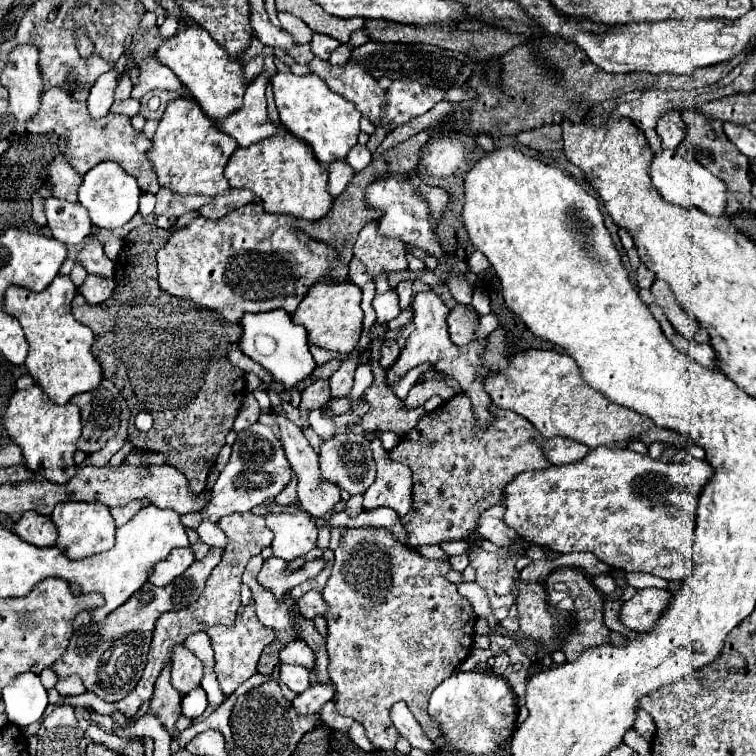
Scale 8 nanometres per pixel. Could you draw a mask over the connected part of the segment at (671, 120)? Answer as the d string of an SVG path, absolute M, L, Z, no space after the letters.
M670 110L670 112L662 114L658 124L656 124L656 132L658 132L660 140L662 140L664 150L676 150L676 146L684 138L684 124L682 124L680 112Z

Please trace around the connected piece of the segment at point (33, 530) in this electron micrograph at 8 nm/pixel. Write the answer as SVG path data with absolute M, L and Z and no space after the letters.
M24 512L14 532L30 544L46 546L46 548L56 546L56 538L58 538L58 530L52 524L50 516L44 516L38 512Z

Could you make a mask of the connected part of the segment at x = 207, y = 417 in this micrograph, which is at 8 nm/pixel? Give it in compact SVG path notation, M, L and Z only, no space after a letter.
M144 224L144 226L140 226L140 228L134 228L134 230L126 236L124 246L122 246L122 252L118 254L118 260L116 260L116 274L114 274L114 278L116 278L116 284L118 284L118 286L116 286L116 292L112 294L112 298L106 300L104 304L92 306L92 304L88 304L88 302L84 300L84 296L76 294L76 296L74 296L74 302L72 302L72 314L74 314L74 318L76 318L78 322L82 322L82 324L86 324L88 328L92 328L94 338L96 338L94 344L92 344L92 354L94 354L94 358L98 360L98 364L100 364L100 368L102 368L102 376L104 376L106 380L110 380L110 382L120 390L122 398L128 402L128 408L130 408L132 416L136 416L136 414L140 414L140 412L150 412L152 418L154 418L154 426L152 426L148 432L140 432L138 428L128 428L128 440L134 444L136 450L142 450L142 452L160 452L160 454L164 454L164 456L166 456L166 464L168 464L168 466L174 466L176 470L180 470L180 472L188 478L192 492L200 494L200 492L206 488L208 472L210 472L212 466L216 464L218 452L220 452L222 446L226 444L224 438L226 438L226 434L232 430L234 418L238 416L238 410L240 410L242 400L244 400L244 394L246 394L244 372L242 372L240 368L234 368L234 366L228 362L228 358L226 358L226 346L240 340L242 328L240 328L240 324L228 324L228 322L224 322L214 310L206 310L206 308L200 310L200 308L194 308L194 306L186 306L184 302L180 302L180 300L176 300L176 298L172 298L172 296L168 296L168 294L164 294L164 292L160 290L160 286L158 286L156 252L168 242L168 236L170 236L170 230L162 230L162 228L154 226L154 224Z

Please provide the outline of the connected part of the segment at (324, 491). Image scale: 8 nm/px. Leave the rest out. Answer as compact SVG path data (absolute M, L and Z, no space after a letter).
M268 392L270 396L270 402L274 406L274 416L276 416L276 422L280 426L280 434L282 434L282 444L284 444L284 450L286 450L286 458L292 466L292 470L298 474L298 502L300 506L310 512L312 516L316 518L324 518L326 514L334 514L336 512L336 504L342 500L340 496L340 490L334 486L334 484L328 484L328 482L320 482L320 468L318 468L318 454L314 452L314 448L310 446L310 442L306 440L306 436L302 434L302 428L296 426L294 422L290 422L284 412L278 408L278 394L276 392Z

